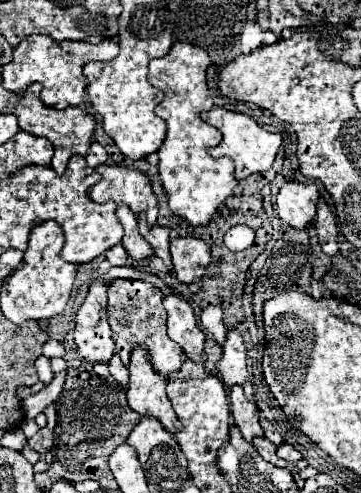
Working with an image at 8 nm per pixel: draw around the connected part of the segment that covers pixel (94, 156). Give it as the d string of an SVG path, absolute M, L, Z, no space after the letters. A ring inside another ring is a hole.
M95 141L91 143L91 149L89 149L89 153L85 155L85 159L87 159L87 163L89 163L91 167L97 167L97 163L105 163L105 161L109 159L107 151L93 151L93 149L95 149Z

